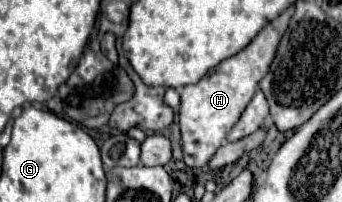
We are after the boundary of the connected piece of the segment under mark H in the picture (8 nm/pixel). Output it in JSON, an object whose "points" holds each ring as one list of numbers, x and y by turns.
{"points":[[275,22,275,26,267,24,249,46,245,46,239,54,223,60,217,64,211,72,207,72,197,84,185,86,181,92,181,108,179,108,179,128,181,128,181,146,183,146,183,160,191,168,203,168,211,156,217,152,217,148,223,144,225,136,233,128,233,124,243,114,245,106,253,98,259,80,269,72,269,66,275,58,277,44,281,40,281,30]]}

